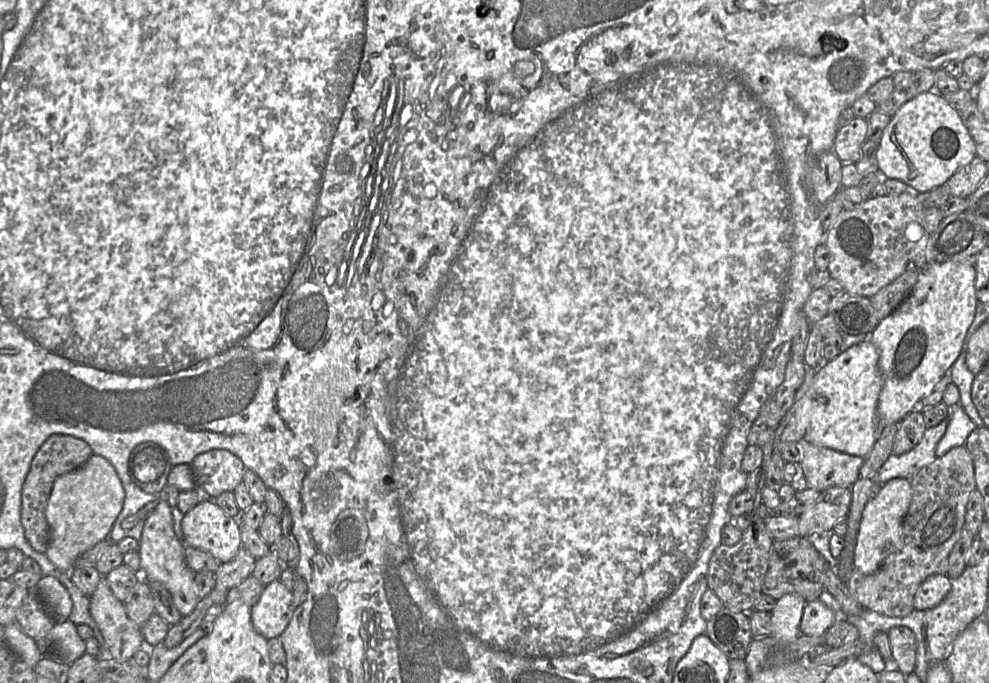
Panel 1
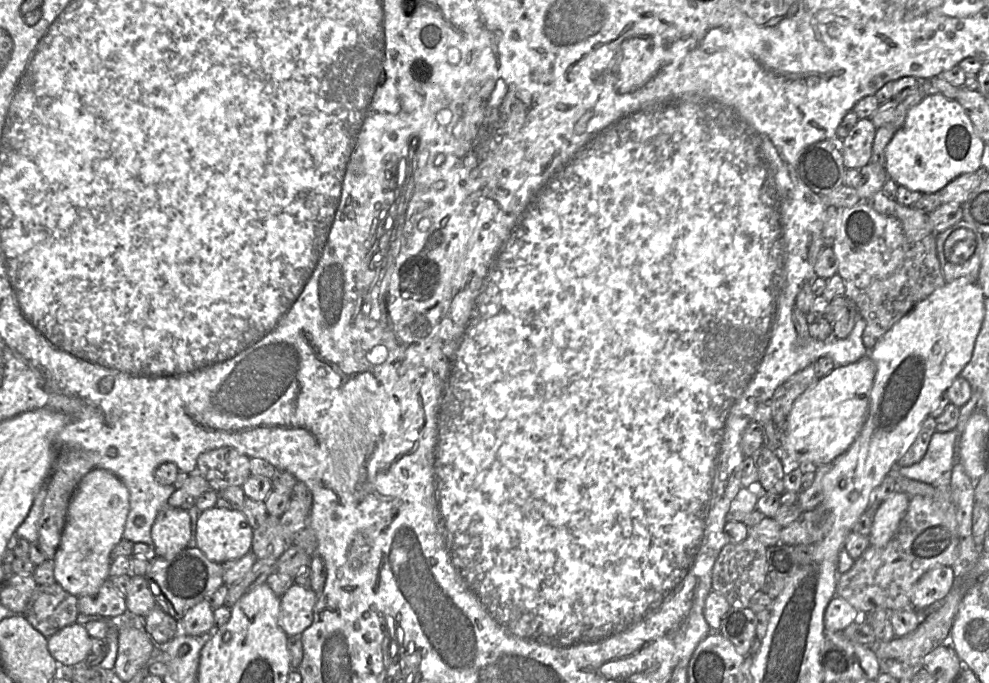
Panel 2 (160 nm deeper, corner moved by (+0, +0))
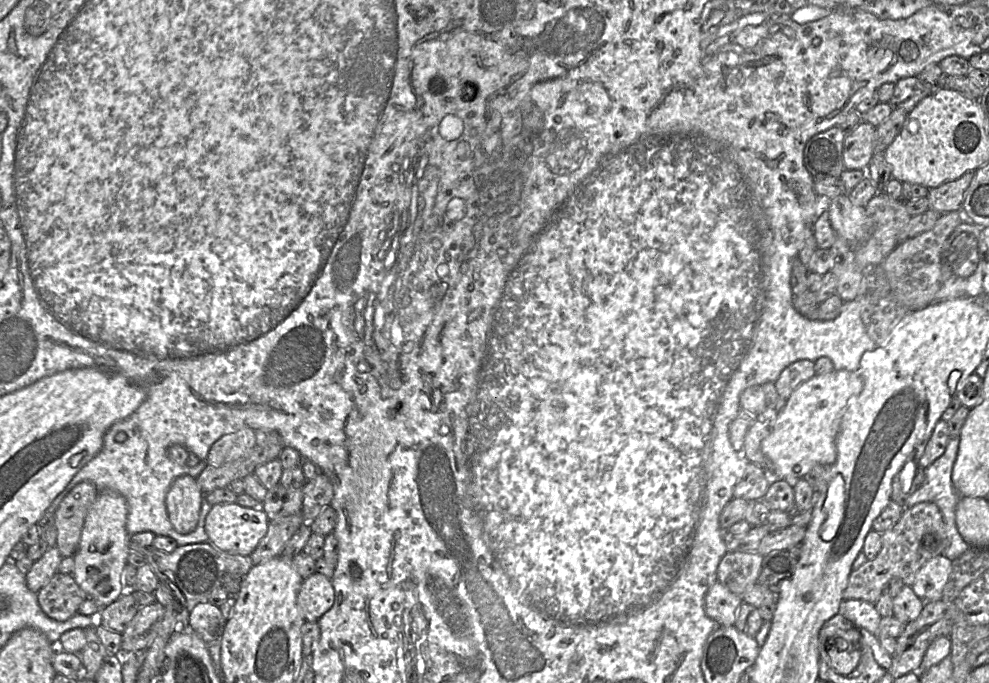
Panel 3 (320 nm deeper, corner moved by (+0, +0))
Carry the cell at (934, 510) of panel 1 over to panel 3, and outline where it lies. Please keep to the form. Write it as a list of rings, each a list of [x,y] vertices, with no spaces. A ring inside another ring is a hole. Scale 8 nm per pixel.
[[[931,502],[915,504],[906,508],[899,521],[881,534],[881,540],[882,547],[877,556],[851,571],[843,599],[861,599],[874,604],[883,587],[895,577],[901,579],[904,585],[911,586],[917,570],[931,558],[942,554],[947,546],[942,513]]]

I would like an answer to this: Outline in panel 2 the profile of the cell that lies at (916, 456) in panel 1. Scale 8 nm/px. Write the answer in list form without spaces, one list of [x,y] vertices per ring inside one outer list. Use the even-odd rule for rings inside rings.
[[[956,430],[936,431],[921,461],[911,466],[899,466],[898,472],[905,478],[932,486],[950,485],[952,470],[957,462],[958,439]]]

